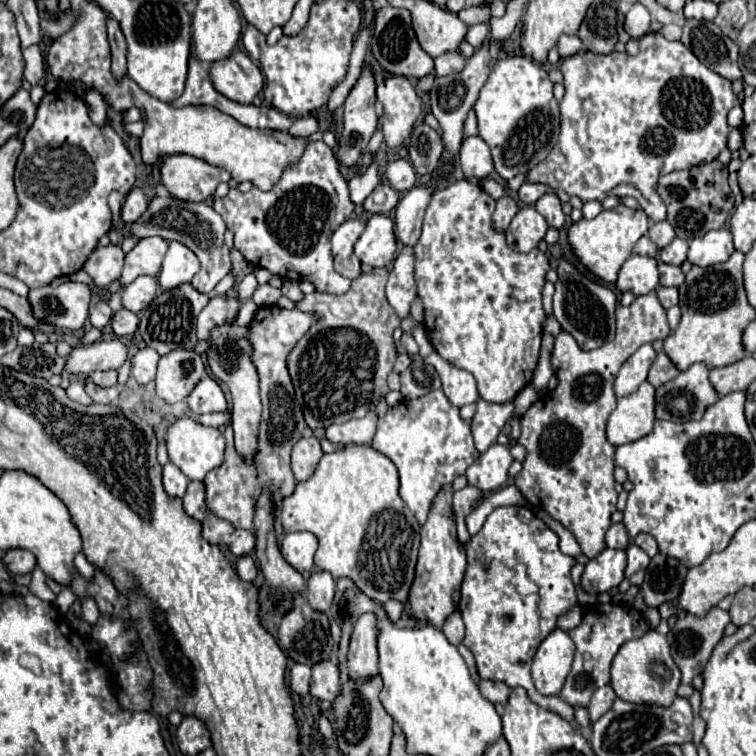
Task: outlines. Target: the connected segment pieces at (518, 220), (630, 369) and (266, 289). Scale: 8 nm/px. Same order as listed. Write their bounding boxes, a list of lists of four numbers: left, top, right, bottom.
[[507,207,547,253],[615,343,655,399],[253,285,283,307]]

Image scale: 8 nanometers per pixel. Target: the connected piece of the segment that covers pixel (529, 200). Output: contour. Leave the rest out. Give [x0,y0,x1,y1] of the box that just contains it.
[519,183,553,205]

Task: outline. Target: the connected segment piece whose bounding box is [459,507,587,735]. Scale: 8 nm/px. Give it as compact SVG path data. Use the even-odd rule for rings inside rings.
M495 507L479 533L463 543L467 553L467 573L461 585L459 611L465 621L463 645L475 657L481 679L501 681L509 687L523 687L533 703L559 713L579 735L587 731L573 719L575 711L561 697L543 697L531 681L531 659L539 643L555 629L557 617L577 603L575 585L571 581L573 557L561 553L559 537L527 509L527 519L521 507ZM517 565L525 565L533 593L521 593L515 585Z

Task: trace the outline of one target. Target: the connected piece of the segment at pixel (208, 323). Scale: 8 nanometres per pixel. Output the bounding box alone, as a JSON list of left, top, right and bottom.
[197,295,237,339]

